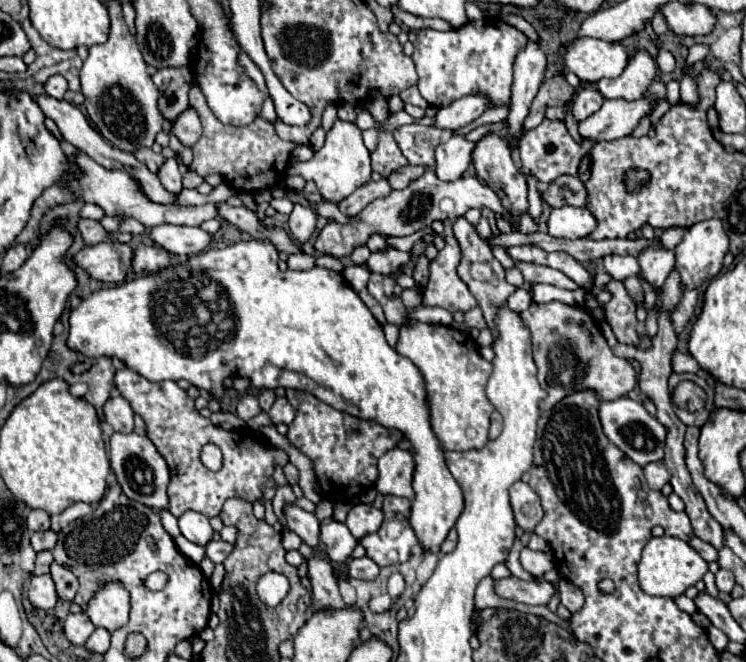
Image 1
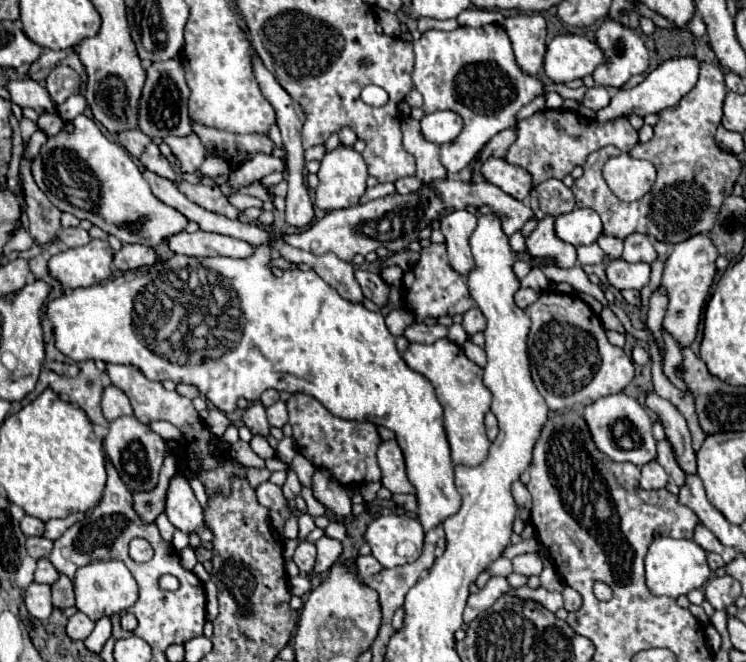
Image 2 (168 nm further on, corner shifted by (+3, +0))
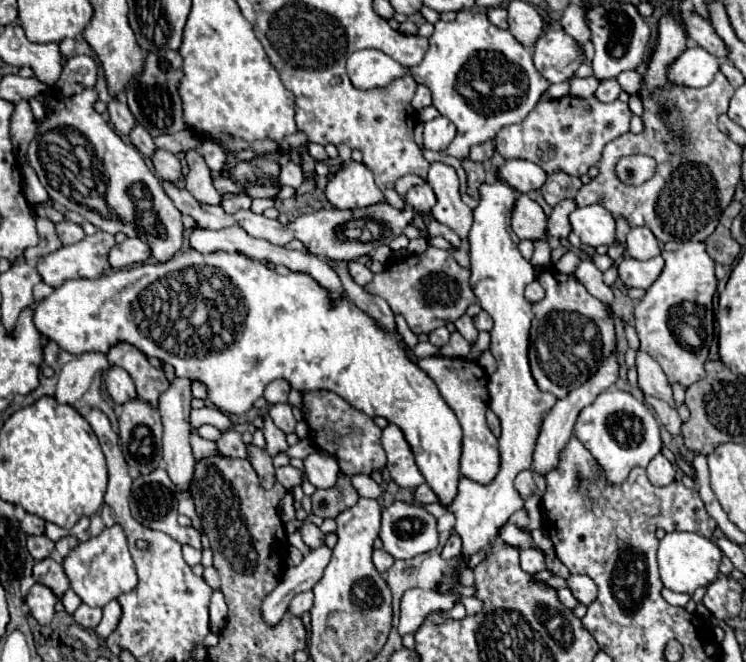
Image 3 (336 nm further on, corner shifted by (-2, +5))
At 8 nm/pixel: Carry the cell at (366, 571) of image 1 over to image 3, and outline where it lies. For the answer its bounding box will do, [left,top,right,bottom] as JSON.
[373,549,395,573]

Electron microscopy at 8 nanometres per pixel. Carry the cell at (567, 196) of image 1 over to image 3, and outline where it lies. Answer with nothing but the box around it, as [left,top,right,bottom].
[541,173,581,205]

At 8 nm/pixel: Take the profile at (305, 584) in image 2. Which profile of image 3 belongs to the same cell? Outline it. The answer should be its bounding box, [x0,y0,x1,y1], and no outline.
[289,591,313,617]

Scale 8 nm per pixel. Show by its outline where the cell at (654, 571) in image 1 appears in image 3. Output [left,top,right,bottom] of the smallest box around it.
[657,531,723,595]

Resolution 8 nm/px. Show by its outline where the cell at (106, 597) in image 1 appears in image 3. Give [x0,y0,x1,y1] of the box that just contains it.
[61,525,137,607]

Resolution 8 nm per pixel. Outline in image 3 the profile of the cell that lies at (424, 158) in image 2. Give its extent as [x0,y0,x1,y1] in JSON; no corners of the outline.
[427,163,473,241]

